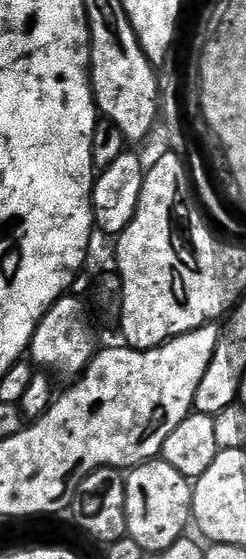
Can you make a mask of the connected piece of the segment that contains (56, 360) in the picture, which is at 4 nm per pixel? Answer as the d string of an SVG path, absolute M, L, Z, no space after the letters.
M66 294L44 315L42 322L34 330L34 338L30 345L30 360L33 365L47 370L49 373L61 372L68 378L79 377L87 368L98 351L96 332L92 329L92 320L88 317L90 308L81 297Z

